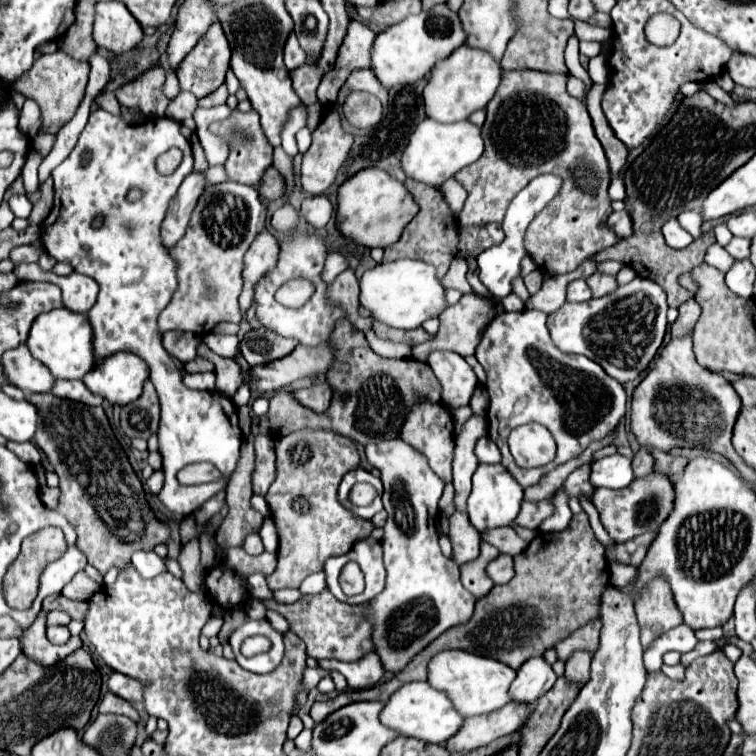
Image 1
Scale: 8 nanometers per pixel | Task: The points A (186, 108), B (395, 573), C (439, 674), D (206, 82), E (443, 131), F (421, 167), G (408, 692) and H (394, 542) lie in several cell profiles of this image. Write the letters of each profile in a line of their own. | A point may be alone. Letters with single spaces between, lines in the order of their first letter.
A
B H
C
D
E F
G

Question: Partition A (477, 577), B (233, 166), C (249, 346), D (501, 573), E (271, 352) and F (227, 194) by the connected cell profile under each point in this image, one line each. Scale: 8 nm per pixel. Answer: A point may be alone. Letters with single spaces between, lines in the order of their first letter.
A
B
C E
D
F

